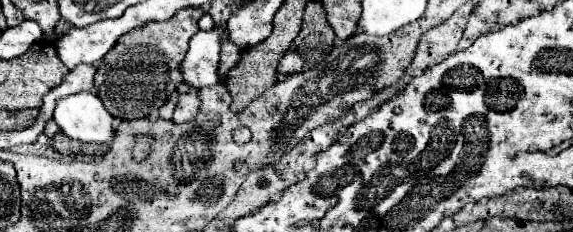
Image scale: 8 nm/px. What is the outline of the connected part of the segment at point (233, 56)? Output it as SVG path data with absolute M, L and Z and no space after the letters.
M224 44L222 52L220 52L220 82L224 82L224 76L230 68L236 66L236 62L240 60L240 48L234 44Z

